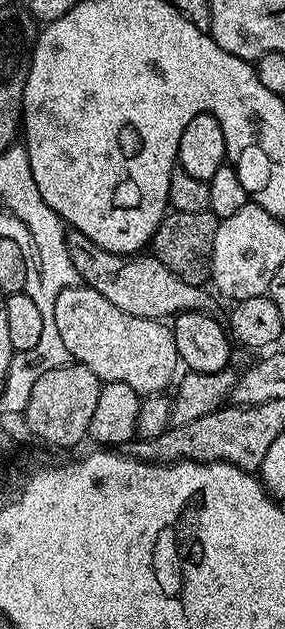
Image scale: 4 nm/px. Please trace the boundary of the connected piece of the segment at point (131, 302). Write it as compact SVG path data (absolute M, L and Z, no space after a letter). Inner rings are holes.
M75 230L68 232L68 249L80 280L88 288L104 295L109 303L126 314L165 321L183 313L216 312L217 305L209 295L208 288L185 283L179 276L173 275L154 255L143 257L144 255L122 255L105 251L87 235Z

